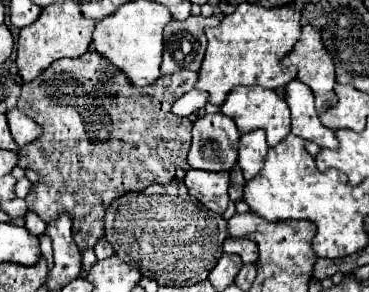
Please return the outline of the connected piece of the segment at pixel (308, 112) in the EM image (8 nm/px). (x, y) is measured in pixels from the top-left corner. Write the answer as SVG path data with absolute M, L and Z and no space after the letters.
M294 79L286 85L286 103L292 111L292 133L306 141L314 141L318 147L338 149L338 139L332 129L326 129L314 109L314 95L308 85Z

